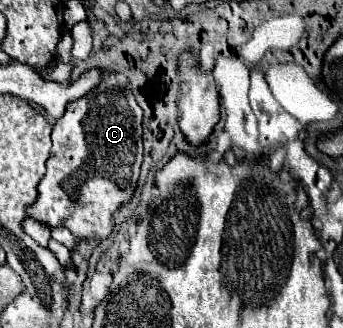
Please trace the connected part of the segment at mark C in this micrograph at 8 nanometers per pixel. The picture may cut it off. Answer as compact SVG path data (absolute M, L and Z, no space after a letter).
M111 73L111 77L105 83L97 85L85 97L71 101L67 105L65 115L53 125L53 149L47 161L47 173L37 185L37 199L27 207L27 217L51 229L65 226L81 241L93 241L93 237L107 239L115 225L115 213L133 199L133 193L137 189L139 171L143 163L141 119L143 111L137 105L125 75Z

